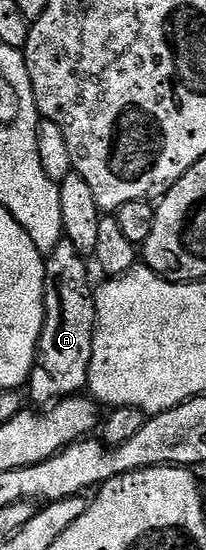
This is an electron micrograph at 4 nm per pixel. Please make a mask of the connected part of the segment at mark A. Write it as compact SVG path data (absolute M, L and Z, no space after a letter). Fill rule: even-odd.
M67 239L58 242L44 262L44 326L38 335L38 369L48 377L31 378L37 406L44 407L53 399L74 397L88 389L96 334L96 298L94 285L88 282L87 263L86 257Z

